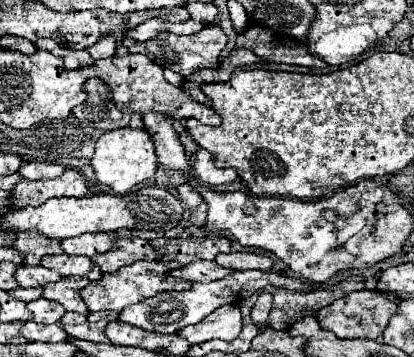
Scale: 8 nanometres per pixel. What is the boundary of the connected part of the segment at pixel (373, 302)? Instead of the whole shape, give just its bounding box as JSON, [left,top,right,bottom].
[317,291,397,341]

